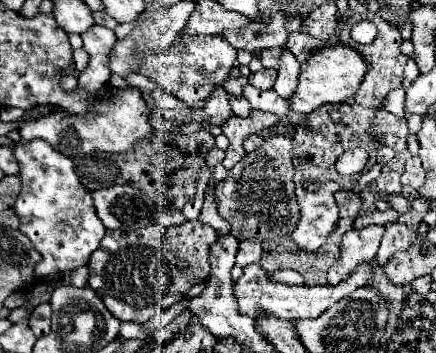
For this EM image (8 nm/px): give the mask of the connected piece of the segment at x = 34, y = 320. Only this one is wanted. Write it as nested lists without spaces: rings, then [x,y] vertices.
[[[50,303],[38,305],[29,318],[29,326],[36,337],[50,333]]]

